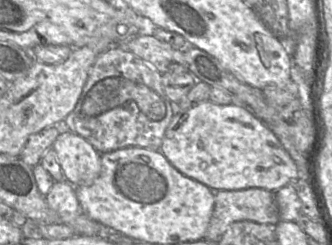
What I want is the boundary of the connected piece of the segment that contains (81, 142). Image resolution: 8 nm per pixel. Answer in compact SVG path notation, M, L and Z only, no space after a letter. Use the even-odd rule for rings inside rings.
M62 129L52 148L64 178L74 187L91 184L101 173L101 154L83 137Z

